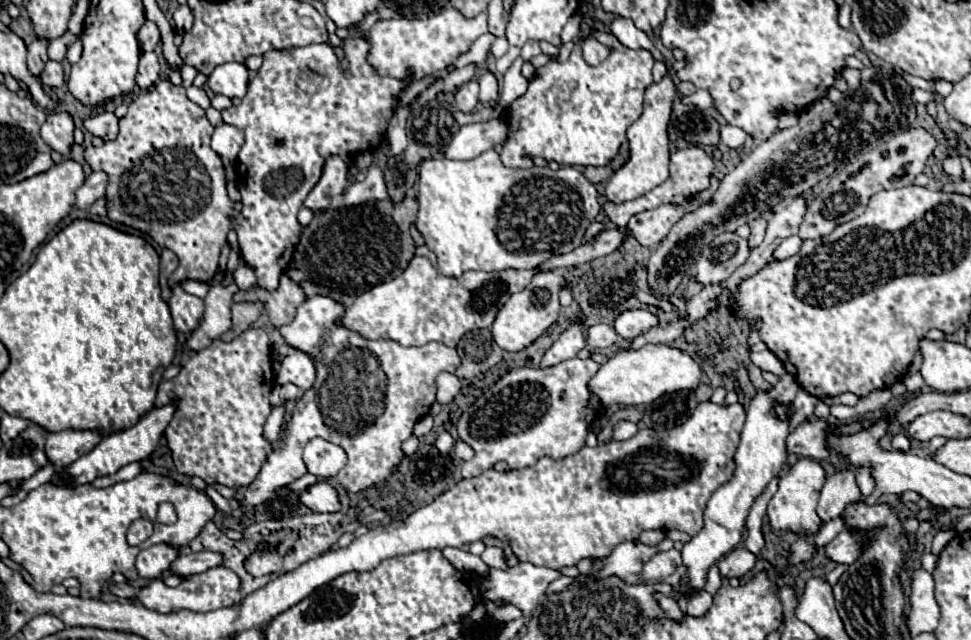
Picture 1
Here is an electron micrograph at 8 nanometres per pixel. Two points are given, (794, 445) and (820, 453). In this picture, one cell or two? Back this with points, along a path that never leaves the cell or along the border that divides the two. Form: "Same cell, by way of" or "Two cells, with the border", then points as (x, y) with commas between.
Same cell, by way of (804, 439)

